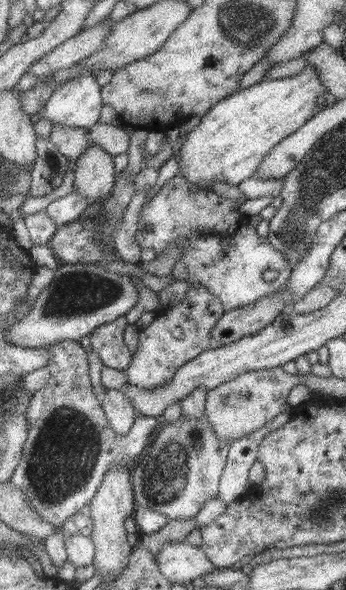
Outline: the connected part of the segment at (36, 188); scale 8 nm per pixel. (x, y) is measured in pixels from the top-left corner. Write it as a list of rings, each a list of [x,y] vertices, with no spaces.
[[[37,139],[36,159],[30,172],[30,189],[27,196],[38,197],[50,193],[64,179],[68,167],[66,159],[48,139]]]

